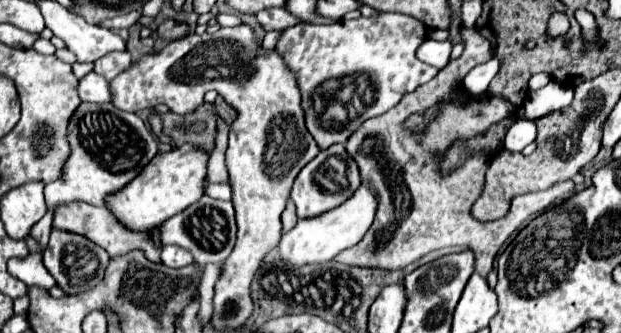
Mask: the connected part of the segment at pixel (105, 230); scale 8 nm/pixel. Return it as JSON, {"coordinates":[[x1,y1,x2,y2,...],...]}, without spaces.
{"coordinates":[[85,202,59,204,53,210,53,226,61,228,61,230,69,230,69,232,87,236,89,240,93,240,95,244,99,244,101,248,105,248,109,252,109,256,119,256,119,254,125,254,129,250,143,250,149,260,159,262,159,248,153,246,151,238,145,232,123,230,123,226,109,214,109,210,105,210,101,206,91,206,91,204,85,204]]}

